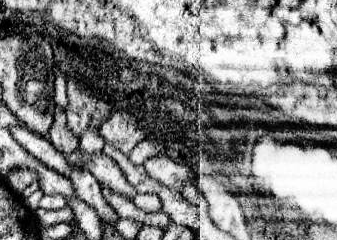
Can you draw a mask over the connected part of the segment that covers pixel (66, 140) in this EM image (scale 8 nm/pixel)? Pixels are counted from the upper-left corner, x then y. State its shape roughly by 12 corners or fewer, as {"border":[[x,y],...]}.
{"border":[[54,112],[50,142],[56,150],[76,152],[80,138],[68,128],[66,112]]}

